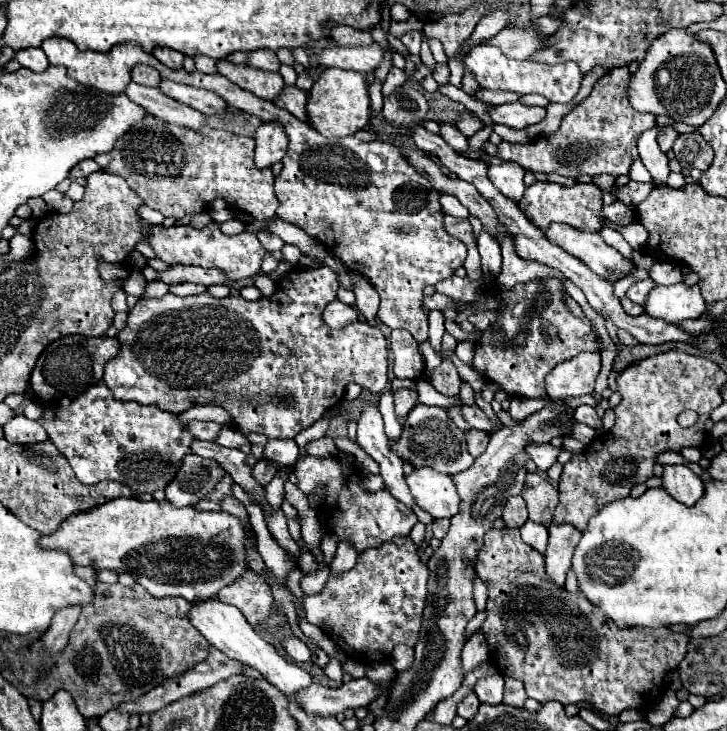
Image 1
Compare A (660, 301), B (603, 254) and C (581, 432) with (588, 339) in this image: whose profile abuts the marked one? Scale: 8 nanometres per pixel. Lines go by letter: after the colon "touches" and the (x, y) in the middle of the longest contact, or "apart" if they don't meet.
A: apart
B: apart
C: apart

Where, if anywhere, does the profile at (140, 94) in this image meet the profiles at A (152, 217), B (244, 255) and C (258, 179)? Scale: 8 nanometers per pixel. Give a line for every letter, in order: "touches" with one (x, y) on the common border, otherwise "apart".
A: apart
B: apart
C: touches (176, 124)

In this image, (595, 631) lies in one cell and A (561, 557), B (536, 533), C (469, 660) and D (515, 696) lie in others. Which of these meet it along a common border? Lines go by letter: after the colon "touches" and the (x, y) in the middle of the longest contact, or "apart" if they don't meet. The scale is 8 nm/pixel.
A: touches (548, 576)
B: touches (528, 543)
C: touches (486, 643)
D: touches (520, 681)

